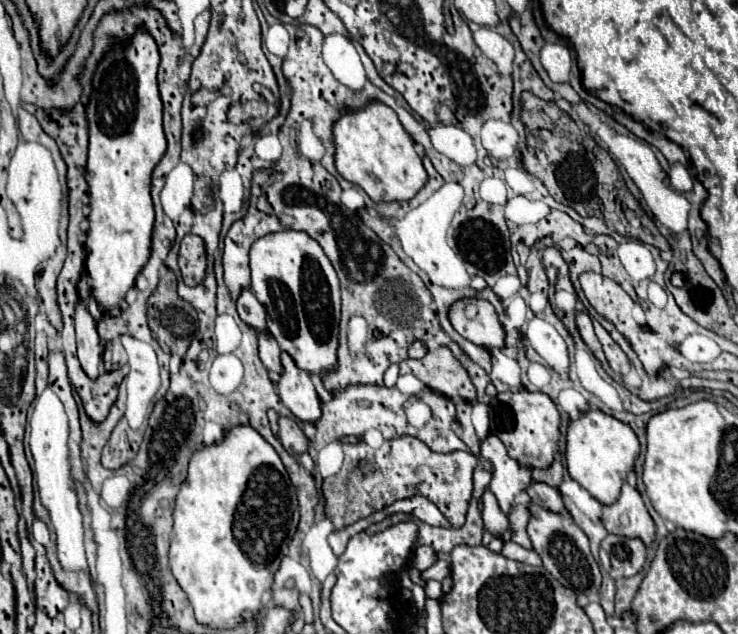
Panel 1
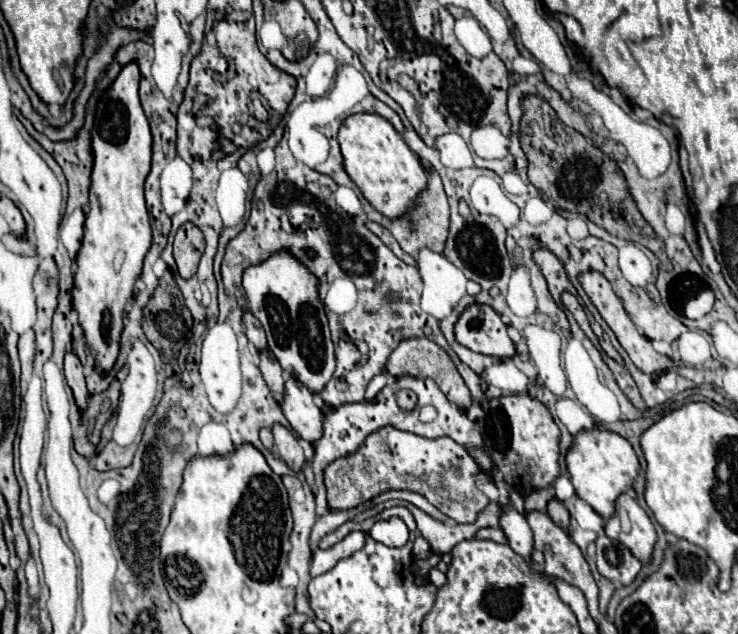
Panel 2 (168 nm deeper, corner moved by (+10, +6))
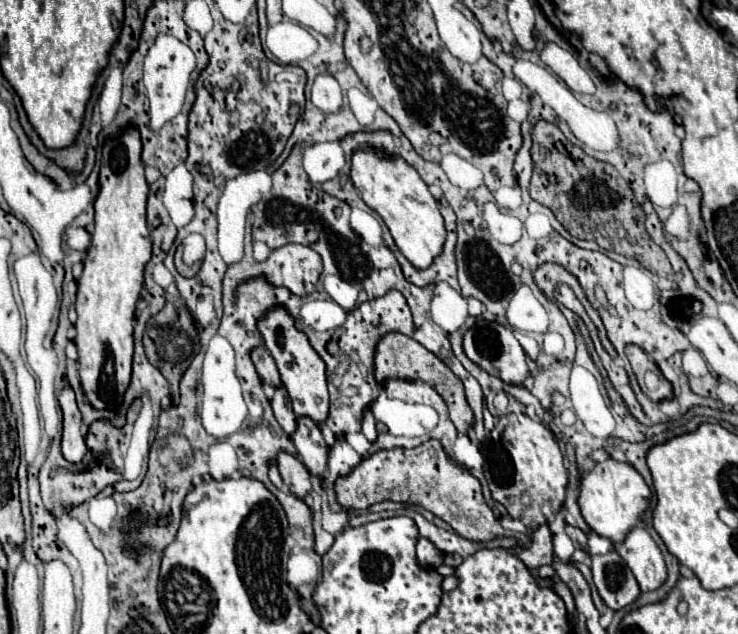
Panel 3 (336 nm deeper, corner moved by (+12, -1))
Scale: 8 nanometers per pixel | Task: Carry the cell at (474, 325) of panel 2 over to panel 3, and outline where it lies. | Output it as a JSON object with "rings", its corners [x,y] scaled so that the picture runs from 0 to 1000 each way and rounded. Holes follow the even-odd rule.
{"rings":[[[653,500],[645,503],[642,516],[637,516],[629,528],[629,557],[659,588],[675,591],[680,601],[694,604],[694,607],[707,607],[710,595],[718,591],[715,576],[713,576],[713,560],[699,532],[694,528],[694,519],[669,506],[659,506]]]}

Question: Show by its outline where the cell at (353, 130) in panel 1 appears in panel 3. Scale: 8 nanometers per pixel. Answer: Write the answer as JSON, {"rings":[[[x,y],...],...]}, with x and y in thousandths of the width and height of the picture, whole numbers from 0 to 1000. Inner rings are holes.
{"rings":[[[507,229],[480,235],[474,282],[493,320],[520,345],[537,380],[537,390],[561,421],[577,424],[585,409],[599,399],[604,361],[593,330],[593,317],[583,308],[580,292],[569,282],[566,270],[542,244],[523,244]]]}

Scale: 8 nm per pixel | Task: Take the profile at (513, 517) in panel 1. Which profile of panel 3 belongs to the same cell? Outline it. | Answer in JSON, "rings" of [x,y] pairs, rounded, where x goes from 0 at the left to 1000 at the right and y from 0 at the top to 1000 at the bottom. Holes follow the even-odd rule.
{"rings":[[[732,828],[718,845],[720,856],[715,863],[694,863],[694,872],[699,872],[715,897],[729,897],[732,891],[748,888],[748,841],[743,828]]]}

